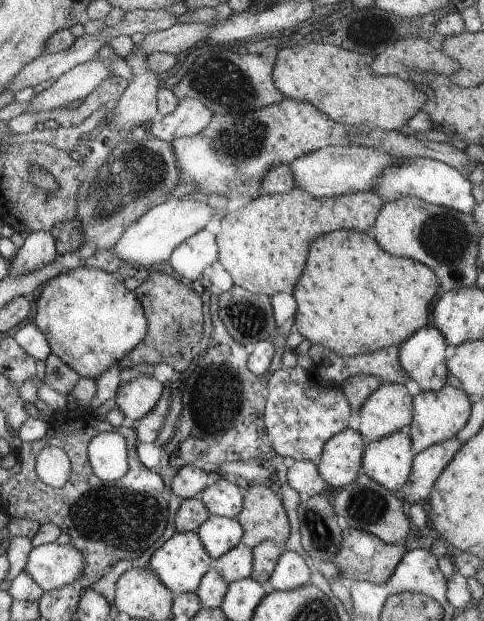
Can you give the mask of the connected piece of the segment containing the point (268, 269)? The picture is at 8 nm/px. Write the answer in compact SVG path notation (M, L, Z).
M296 186L285 194L258 195L245 207L220 217L221 230L215 236L219 247L218 261L230 273L234 285L244 287L250 293L292 294L305 268L309 245L317 237L334 230L369 233L385 203L385 199L373 191L316 198Z

